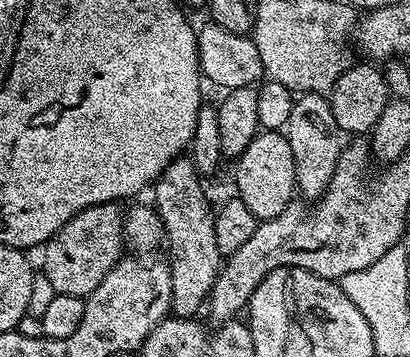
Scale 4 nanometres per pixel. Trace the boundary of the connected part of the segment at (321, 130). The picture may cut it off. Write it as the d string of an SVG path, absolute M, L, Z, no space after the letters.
M319 93L300 94L298 98L296 98L293 109L289 113L289 121L285 128L285 134L289 141L289 149L293 149L293 161L295 162L295 186L298 194L307 201L320 199L329 185L329 181L337 167L339 156L343 154L345 146L344 140L339 140L339 138L341 138L341 132L337 125L337 121L333 121L330 102Z

